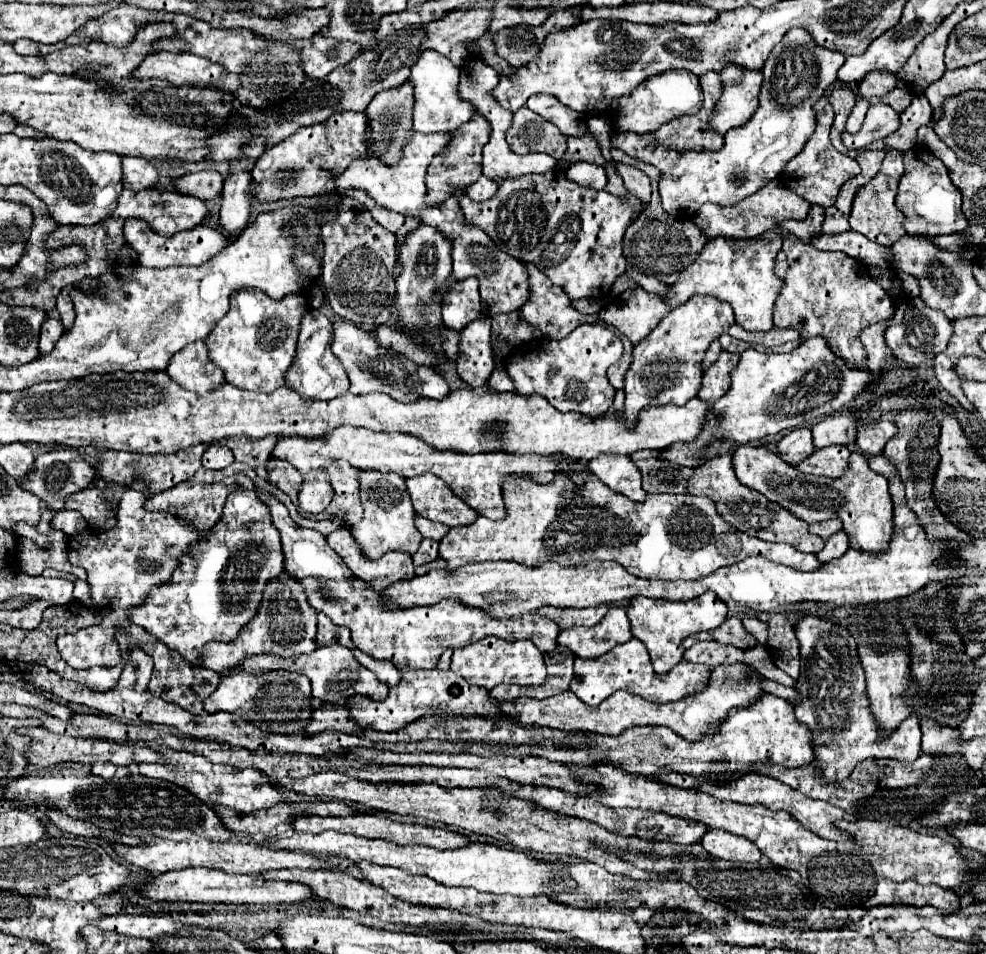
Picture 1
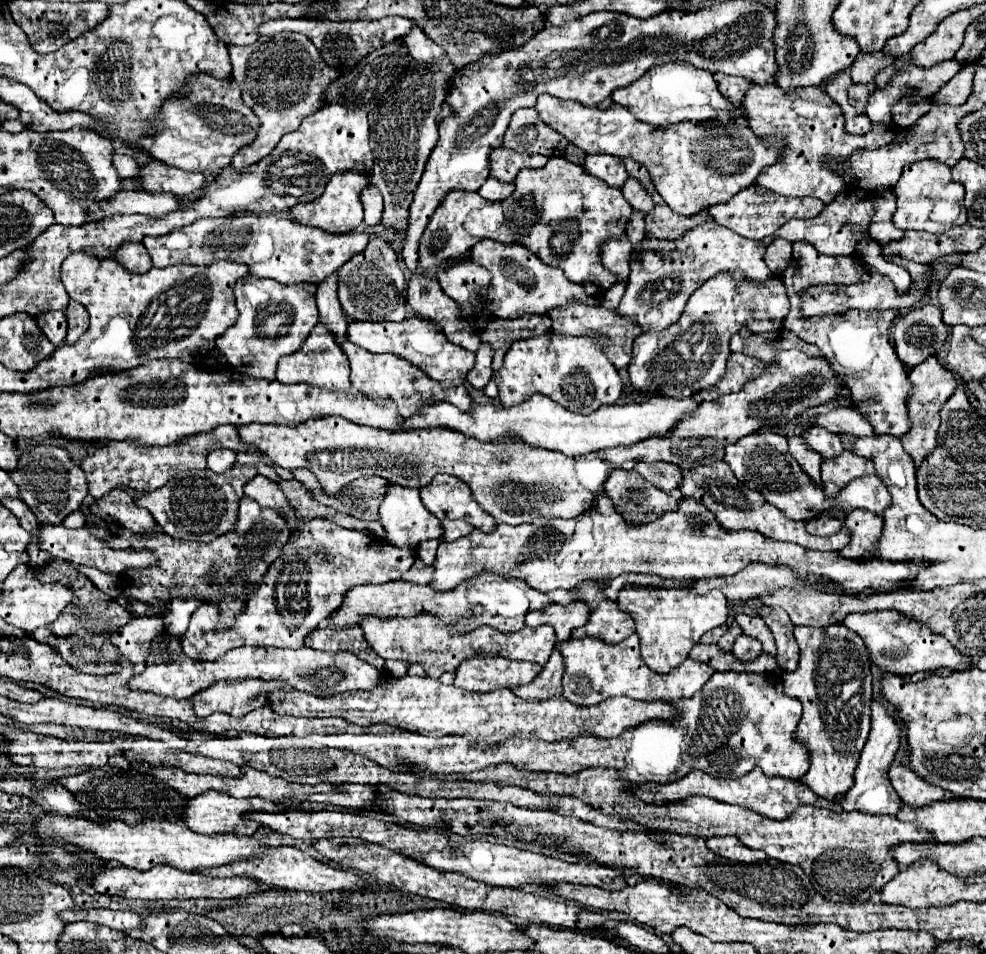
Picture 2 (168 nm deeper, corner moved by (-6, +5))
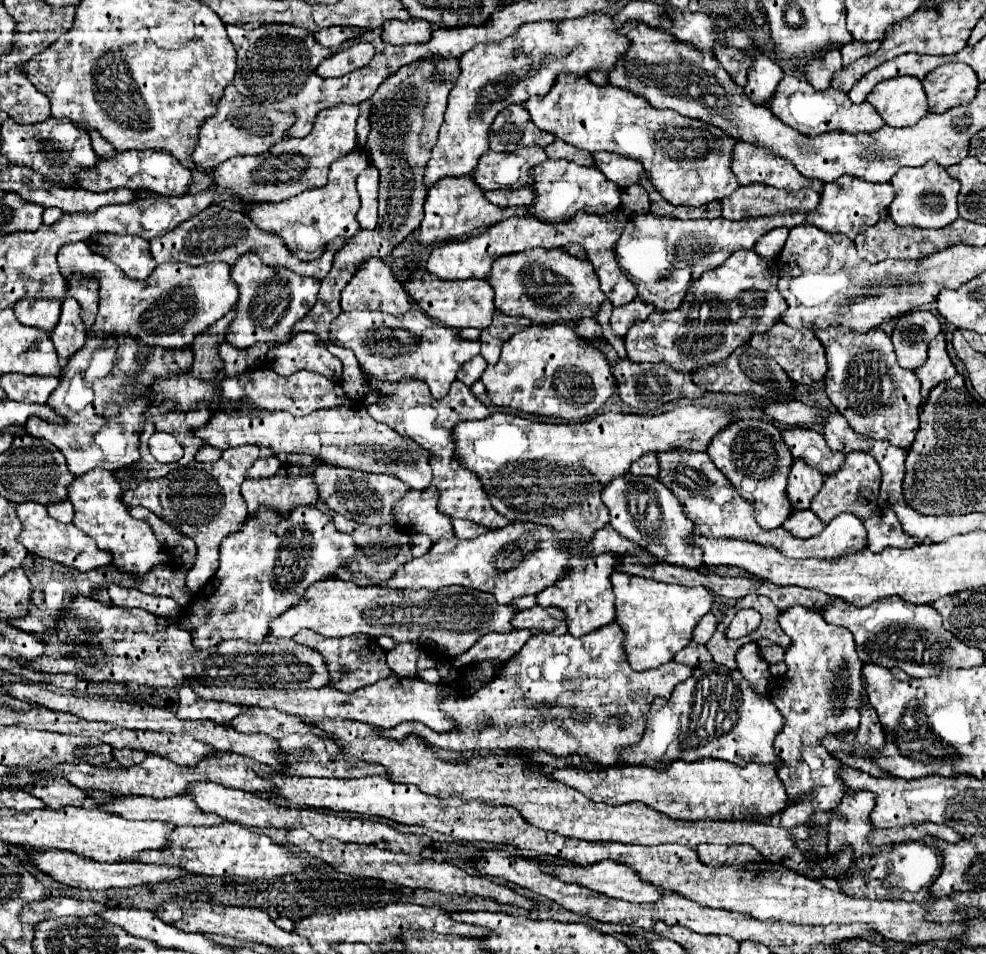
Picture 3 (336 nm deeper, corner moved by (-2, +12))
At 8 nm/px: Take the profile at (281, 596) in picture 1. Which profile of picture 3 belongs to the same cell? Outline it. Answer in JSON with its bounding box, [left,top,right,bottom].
[188,506,358,648]

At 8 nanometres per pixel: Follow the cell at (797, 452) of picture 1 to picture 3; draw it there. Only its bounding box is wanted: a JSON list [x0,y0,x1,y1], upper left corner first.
[788,460,824,510]

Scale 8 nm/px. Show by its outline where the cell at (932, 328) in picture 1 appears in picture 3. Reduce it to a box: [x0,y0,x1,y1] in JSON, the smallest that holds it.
[892,312,940,370]

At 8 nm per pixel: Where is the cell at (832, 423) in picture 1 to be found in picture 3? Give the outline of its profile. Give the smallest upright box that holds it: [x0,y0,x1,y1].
[782,428,844,476]

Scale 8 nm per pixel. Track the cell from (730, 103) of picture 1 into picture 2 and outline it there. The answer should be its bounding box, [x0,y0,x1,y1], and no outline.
[742,83,898,203]

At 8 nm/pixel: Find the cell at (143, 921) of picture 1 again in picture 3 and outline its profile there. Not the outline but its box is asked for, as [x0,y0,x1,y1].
[20,898,106,924]

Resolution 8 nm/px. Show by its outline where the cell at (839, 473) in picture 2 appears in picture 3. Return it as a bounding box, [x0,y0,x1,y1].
[810,452,880,524]

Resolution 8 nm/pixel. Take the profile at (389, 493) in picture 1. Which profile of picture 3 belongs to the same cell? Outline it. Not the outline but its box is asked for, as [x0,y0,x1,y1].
[394,490,452,542]

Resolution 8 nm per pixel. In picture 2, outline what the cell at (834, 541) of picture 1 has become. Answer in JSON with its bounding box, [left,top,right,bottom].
[838,509,884,559]

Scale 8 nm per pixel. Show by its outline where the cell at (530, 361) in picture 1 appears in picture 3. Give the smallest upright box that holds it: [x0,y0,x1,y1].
[482,324,616,420]

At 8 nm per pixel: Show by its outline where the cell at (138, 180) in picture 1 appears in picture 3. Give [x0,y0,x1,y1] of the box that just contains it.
[90,132,116,158]

